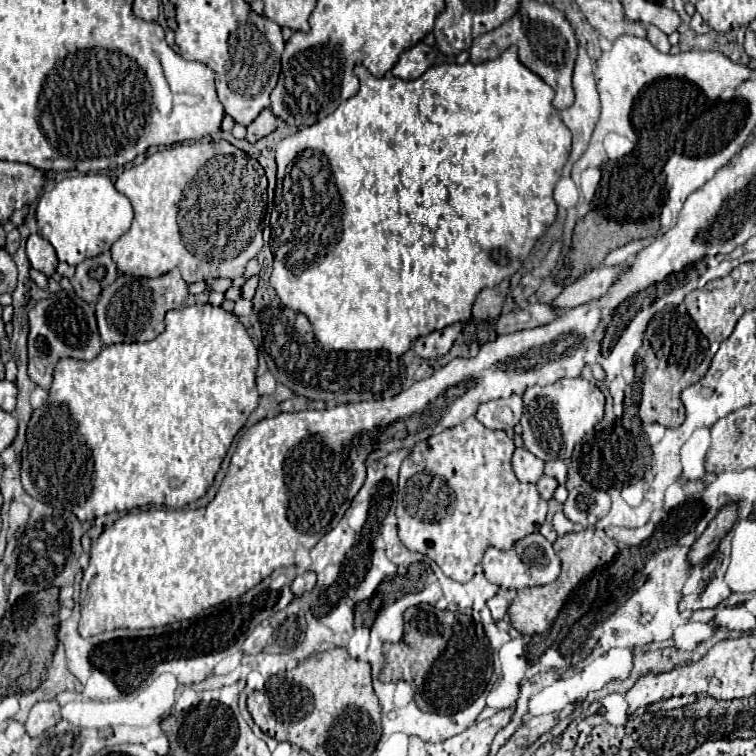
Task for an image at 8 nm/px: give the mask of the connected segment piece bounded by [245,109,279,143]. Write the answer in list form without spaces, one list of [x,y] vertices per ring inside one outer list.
[[[263,109],[259,115],[257,115],[257,119],[247,127],[247,141],[249,143],[257,143],[261,137],[265,137],[265,135],[269,135],[271,131],[275,131],[277,129],[277,117],[273,115],[273,111],[271,109]]]

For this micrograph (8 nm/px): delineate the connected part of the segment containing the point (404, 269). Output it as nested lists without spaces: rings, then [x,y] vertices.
[[[509,47],[497,59],[483,63],[467,61],[465,65],[443,63],[429,67],[415,81],[403,81],[393,75],[377,79],[363,65],[355,67],[355,75],[359,77],[361,87],[353,97],[343,101],[325,119],[281,139],[275,147],[277,189],[269,223],[269,245],[275,257],[271,285],[283,305],[309,317],[315,337],[325,351],[385,349],[395,355],[403,355],[417,337],[469,319],[477,293],[485,287],[497,287],[523,265],[537,239],[555,221],[557,203],[553,199],[553,187],[559,181],[571,151],[571,131],[559,119],[559,111],[551,103],[555,95],[553,89],[519,61],[517,47]]]

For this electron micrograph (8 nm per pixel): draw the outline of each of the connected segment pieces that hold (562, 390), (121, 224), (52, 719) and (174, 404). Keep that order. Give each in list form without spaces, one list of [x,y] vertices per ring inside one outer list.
[[[563,377],[545,387],[531,385],[523,393],[523,443],[529,445],[529,451],[539,459],[569,459],[573,445],[603,419],[603,409],[605,395],[583,377]]]
[[[85,173],[59,181],[51,191],[41,195],[37,207],[39,235],[55,247],[59,261],[69,265],[79,265],[87,257],[107,253],[111,245],[129,231],[131,221],[131,201],[121,195],[103,173]]]
[[[39,701],[39,703],[33,705],[25,727],[27,727],[27,733],[31,737],[37,737],[47,727],[53,727],[59,719],[61,719],[61,713],[59,713],[59,703],[57,701]]]
[[[195,303],[183,309],[175,309],[167,313],[167,329],[159,337],[147,343],[119,343],[103,347],[103,351],[93,361],[77,361],[77,359],[61,359],[55,367],[53,385],[49,389],[49,401],[47,407],[43,405],[37,409],[31,417],[31,423],[27,427],[27,447],[22,453],[23,459],[20,465],[20,477],[23,489],[37,501],[43,503],[61,503],[71,513],[77,515],[79,521],[91,521],[95,517],[113,513],[113,511],[131,511],[135,507],[143,505],[167,505],[167,507],[183,507],[207,493],[207,489],[213,485],[213,477],[221,467],[223,457],[229,451],[229,445],[237,431],[245,425],[249,413],[257,407],[259,395],[255,387],[255,371],[257,371],[257,347],[253,339],[247,333],[247,327],[239,321],[235,313],[225,311],[223,307],[213,307],[209,303]]]

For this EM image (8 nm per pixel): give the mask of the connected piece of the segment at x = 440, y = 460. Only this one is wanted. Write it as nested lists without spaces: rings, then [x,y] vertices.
[[[475,417],[415,445],[399,473],[397,519],[401,543],[411,551],[431,557],[453,581],[465,583],[475,575],[475,567],[489,547],[507,551],[525,535],[539,531],[545,523],[547,501],[539,497],[535,485],[519,483],[519,479],[515,479],[511,469],[513,449],[515,445],[505,431],[487,429]]]

